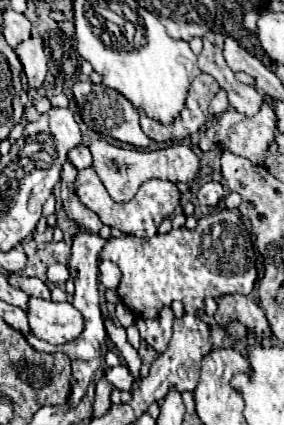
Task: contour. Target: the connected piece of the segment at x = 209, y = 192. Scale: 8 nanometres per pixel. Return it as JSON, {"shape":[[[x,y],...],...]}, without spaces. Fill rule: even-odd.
{"shape":[[[210,181],[210,183],[206,183],[206,185],[200,187],[200,191],[198,191],[198,201],[200,201],[202,205],[218,205],[218,201],[220,201],[224,195],[226,195],[226,191],[224,191],[222,183]]]}

